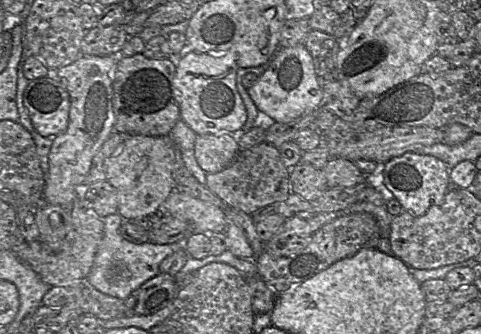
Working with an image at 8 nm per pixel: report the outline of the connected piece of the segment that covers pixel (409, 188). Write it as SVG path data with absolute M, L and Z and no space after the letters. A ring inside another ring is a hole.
M406 152L384 163L383 182L404 211L421 216L431 206L443 202L445 194L450 190L451 180L446 164L440 159L429 154Z

